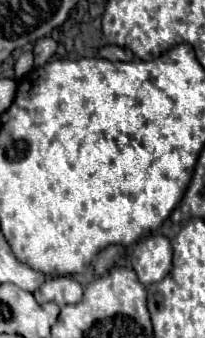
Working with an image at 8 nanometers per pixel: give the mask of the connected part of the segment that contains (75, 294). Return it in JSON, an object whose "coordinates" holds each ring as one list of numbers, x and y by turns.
{"coordinates":[[52,277,40,289,34,291,38,303,54,301,58,307,78,303,82,299,82,285,72,277]]}

